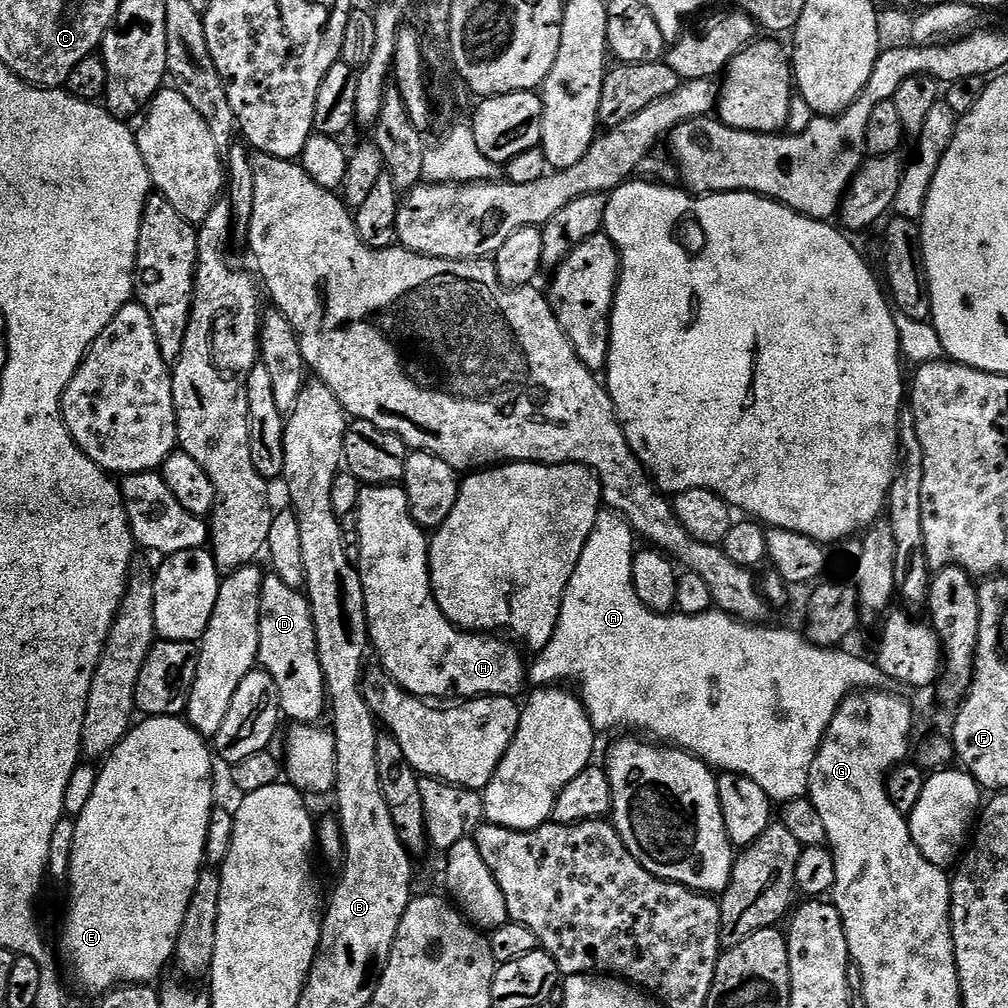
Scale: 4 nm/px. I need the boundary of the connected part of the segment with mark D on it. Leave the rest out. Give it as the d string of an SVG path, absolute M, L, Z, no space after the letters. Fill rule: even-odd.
M271 574L265 575L264 585L262 586L262 590L260 591L260 629L258 630L258 664L259 664L259 667L261 669L263 669L263 671L267 672L269 678L271 678L272 681L274 682L274 686L278 690L278 702L280 703L280 711L281 711L281 713L283 713L283 715L285 717L287 717L287 719L289 716L289 718L290 718L289 721L291 721L292 724L314 724L314 723L317 723L317 721L319 721L321 719L319 716L322 715L323 712L325 715L326 693L324 690L324 675L322 674L322 668L320 666L320 663L318 662L318 652L316 650L316 631L314 630L314 622L312 621L312 611L310 610L310 606L308 605L308 597L307 597L307 595L305 595L305 593L303 591L301 591L301 589L291 588L290 586L286 586L286 584L284 582L282 582L282 580L280 578L278 578L277 576L271 575Z

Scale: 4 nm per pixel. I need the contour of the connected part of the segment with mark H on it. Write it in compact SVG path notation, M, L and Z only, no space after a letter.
M373 484L364 486L360 489L360 497L356 503L354 521L356 520L356 540L358 545L358 571L360 581L362 582L362 594L364 595L364 609L368 615L368 634L370 637L371 647L374 649L374 656L380 659L379 667L392 677L392 681L399 688L404 688L411 696L421 698L432 698L428 696L460 696L459 698L475 698L478 696L510 696L519 697L520 687L526 684L526 663L520 657L521 649L515 643L507 639L499 640L496 634L481 634L478 632L465 632L463 628L457 628L442 614L438 602L432 593L432 583L430 582L430 570L428 569L428 545L429 537L425 529L414 522L412 511L408 508L408 496L405 494L403 487L396 484Z

